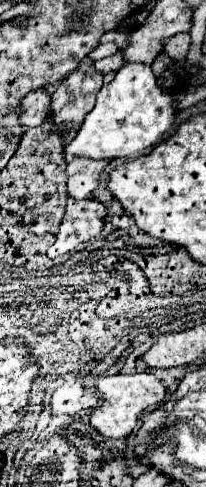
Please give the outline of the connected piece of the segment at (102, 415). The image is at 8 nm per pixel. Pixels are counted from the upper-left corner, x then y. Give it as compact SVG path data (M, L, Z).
M139 372L139 374L115 374L115 376L105 376L101 378L95 388L99 390L103 404L99 408L95 408L95 412L91 414L91 426L95 430L99 430L105 438L127 438L135 426L139 416L161 404L165 398L165 388L161 384L161 380L153 374L153 372Z

